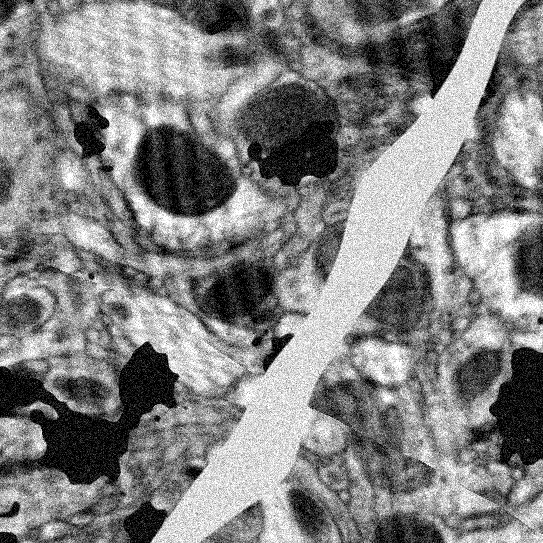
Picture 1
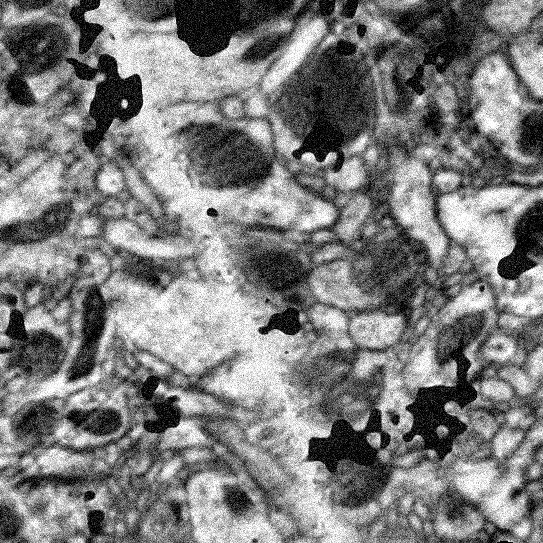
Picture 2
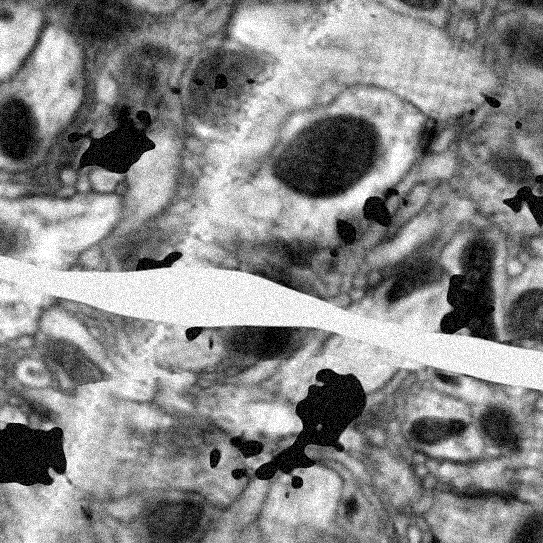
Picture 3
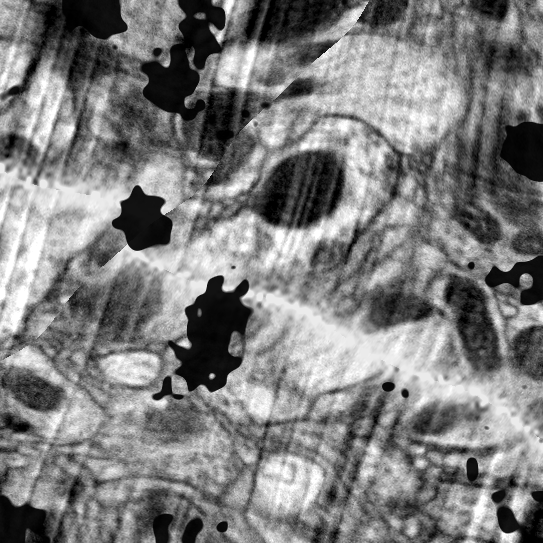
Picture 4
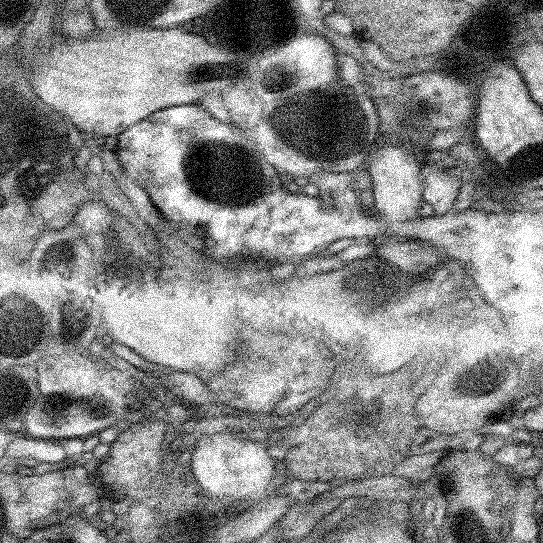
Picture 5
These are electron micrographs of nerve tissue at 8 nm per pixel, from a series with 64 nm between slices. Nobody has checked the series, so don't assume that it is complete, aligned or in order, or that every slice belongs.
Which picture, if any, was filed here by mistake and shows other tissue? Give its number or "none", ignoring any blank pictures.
none

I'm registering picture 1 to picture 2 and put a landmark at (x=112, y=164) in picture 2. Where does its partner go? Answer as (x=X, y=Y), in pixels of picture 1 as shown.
(x=75, y=151)

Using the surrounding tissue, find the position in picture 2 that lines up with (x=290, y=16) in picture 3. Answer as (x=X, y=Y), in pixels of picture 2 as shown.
(x=285, y=31)

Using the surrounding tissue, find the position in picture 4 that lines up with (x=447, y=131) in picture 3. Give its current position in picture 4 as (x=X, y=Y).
(x=414, y=170)

